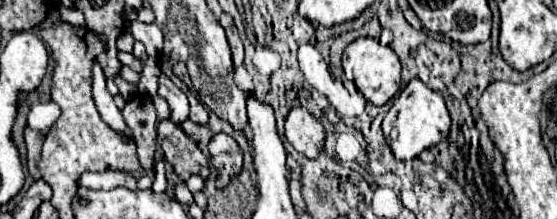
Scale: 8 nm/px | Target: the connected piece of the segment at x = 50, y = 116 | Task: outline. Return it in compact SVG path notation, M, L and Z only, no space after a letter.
M37 102L31 106L27 114L27 122L33 130L47 134L59 116L61 116L61 108L55 102Z

